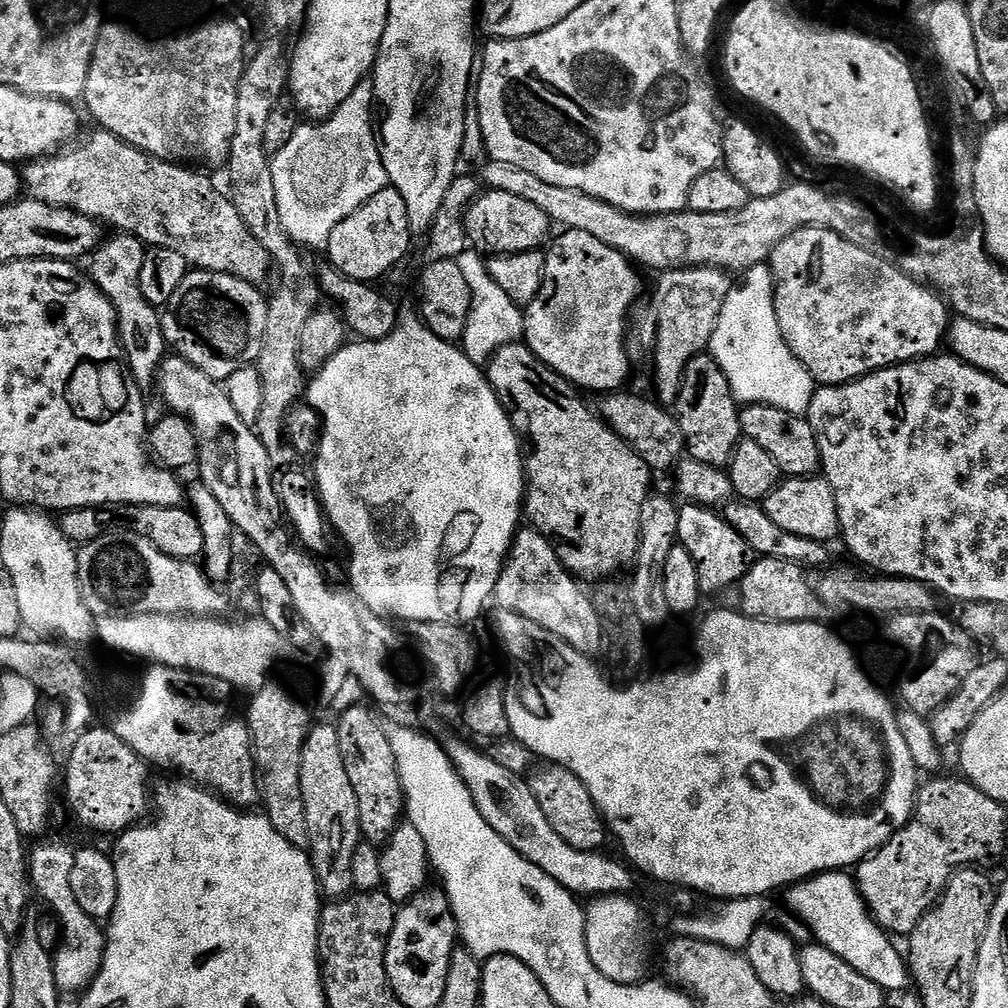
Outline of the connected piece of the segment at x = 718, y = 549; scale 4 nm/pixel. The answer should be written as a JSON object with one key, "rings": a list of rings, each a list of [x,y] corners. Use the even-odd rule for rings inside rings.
{"rings":[[[685,503],[680,508],[676,538],[679,547],[686,549],[690,558],[694,558],[700,591],[704,594],[735,589],[754,563],[754,553],[738,530],[719,511],[703,508],[700,504]]]}

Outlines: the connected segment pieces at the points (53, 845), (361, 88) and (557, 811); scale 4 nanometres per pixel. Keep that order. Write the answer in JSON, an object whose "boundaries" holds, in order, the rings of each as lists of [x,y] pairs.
{"boundaries":[[[[49,839],[47,842],[37,843],[36,849],[31,849],[28,860],[28,875],[31,887],[52,907],[54,915],[60,919],[60,928],[64,931],[64,941],[60,949],[55,949],[52,965],[54,966],[54,982],[64,994],[83,994],[92,987],[96,975],[104,961],[104,946],[106,932],[101,921],[82,910],[74,891],[71,890],[70,874],[74,868],[76,852],[68,844],[60,840]]],[[[365,78],[358,82],[358,86],[354,86],[354,94],[350,94],[350,98],[346,98],[346,102],[342,102],[342,106],[338,106],[327,120],[317,124],[301,123],[290,142],[286,142],[286,146],[282,146],[282,150],[278,150],[271,157],[271,161],[274,191],[278,193],[278,215],[282,218],[286,234],[301,249],[327,249],[330,236],[337,229],[338,222],[350,218],[350,214],[370,202],[374,194],[389,187],[386,166],[380,153],[378,132],[374,127],[373,81]]],[[[544,766],[540,770],[531,777],[530,785],[550,826],[562,838],[562,842],[569,843],[575,850],[599,853],[604,848],[606,825],[594,798],[590,798],[590,790],[586,790],[584,783],[570,770],[559,766]]]]}

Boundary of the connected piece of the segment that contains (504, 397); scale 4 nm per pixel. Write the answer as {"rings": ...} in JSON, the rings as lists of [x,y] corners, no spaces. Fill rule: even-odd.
{"rings":[[[523,342],[502,346],[501,349],[493,353],[492,358],[486,365],[486,375],[490,386],[495,390],[496,396],[502,402],[502,406],[508,411],[512,417],[512,425],[516,428],[516,435],[521,437],[526,445],[526,459],[524,462],[524,474],[526,477],[526,516],[530,519],[531,527],[540,532],[547,540],[552,543],[552,549],[558,554],[558,558],[562,562],[562,566],[566,571],[571,572],[577,580],[587,582],[611,581],[613,578],[619,577],[618,574],[623,568],[631,569],[636,562],[638,554],[638,546],[640,545],[640,519],[643,514],[643,505],[648,501],[650,493],[653,491],[652,479],[654,473],[648,467],[648,463],[642,459],[636,451],[622,438],[618,438],[618,434],[614,434],[614,430],[608,427],[595,411],[588,409],[588,404],[584,400],[579,400],[575,396],[575,391],[569,390],[568,381],[562,379],[553,368],[547,368],[539,358],[533,354],[528,345]]]}

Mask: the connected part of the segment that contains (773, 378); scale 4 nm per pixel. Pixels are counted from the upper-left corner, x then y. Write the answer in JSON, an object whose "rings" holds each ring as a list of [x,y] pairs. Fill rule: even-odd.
{"rings":[[[768,264],[754,266],[743,273],[739,280],[730,290],[722,306],[722,314],[718,314],[710,355],[718,362],[722,374],[726,374],[732,397],[741,405],[765,404],[786,410],[791,416],[803,417],[817,385],[782,338],[771,267]]]}

